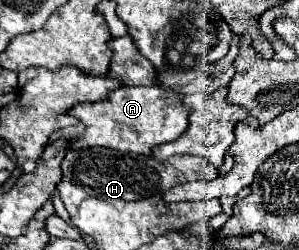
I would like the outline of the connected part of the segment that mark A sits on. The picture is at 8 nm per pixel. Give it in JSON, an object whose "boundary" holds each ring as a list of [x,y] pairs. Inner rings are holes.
{"boundary":[[[119,87],[111,91],[107,99],[95,103],[79,103],[65,113],[78,118],[81,125],[66,127],[53,133],[48,144],[65,138],[71,151],[87,147],[109,147],[127,153],[151,155],[153,147],[175,141],[185,133],[191,109],[181,105],[179,95],[163,95],[161,91],[155,91],[155,87]]]}

